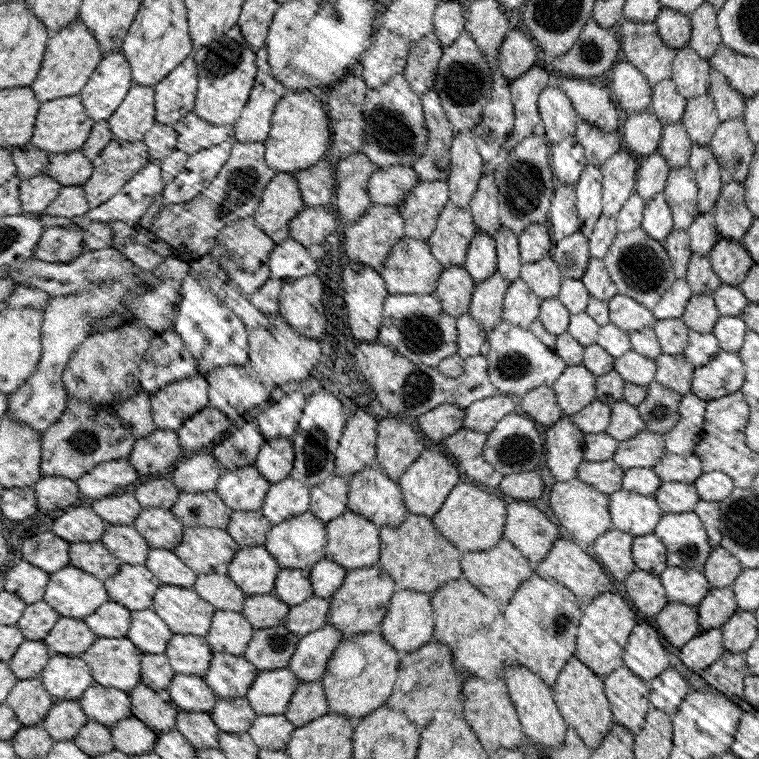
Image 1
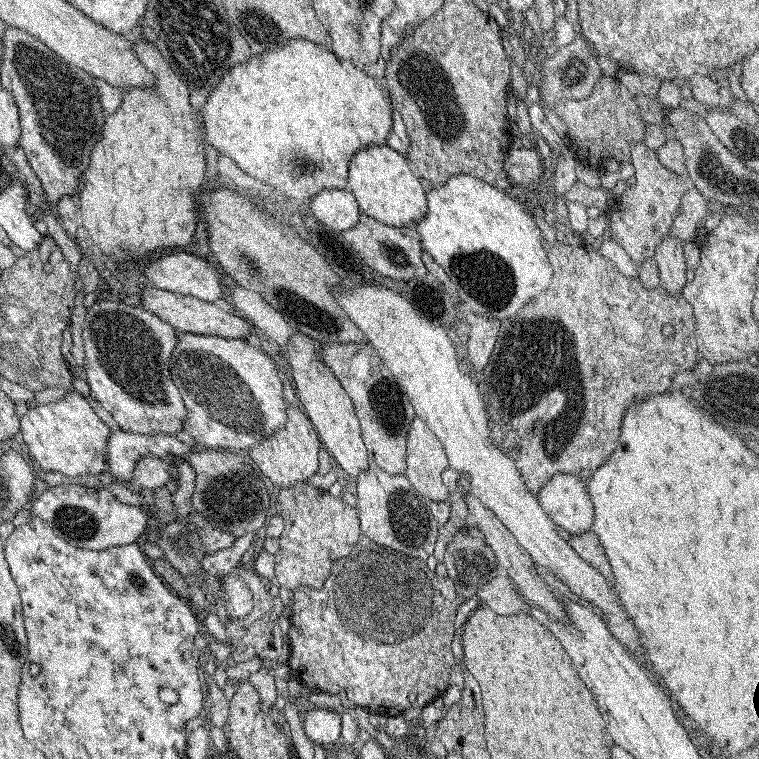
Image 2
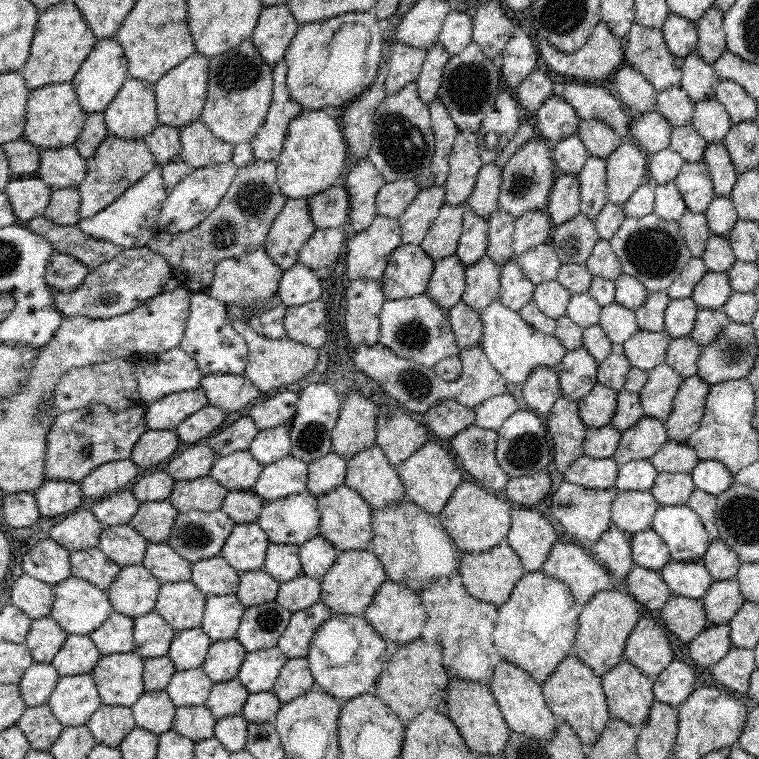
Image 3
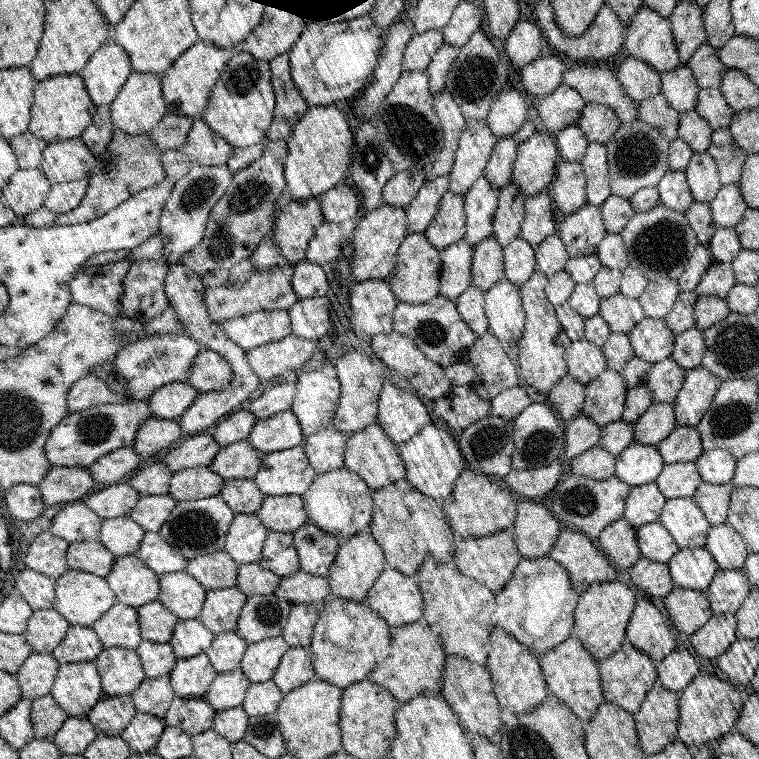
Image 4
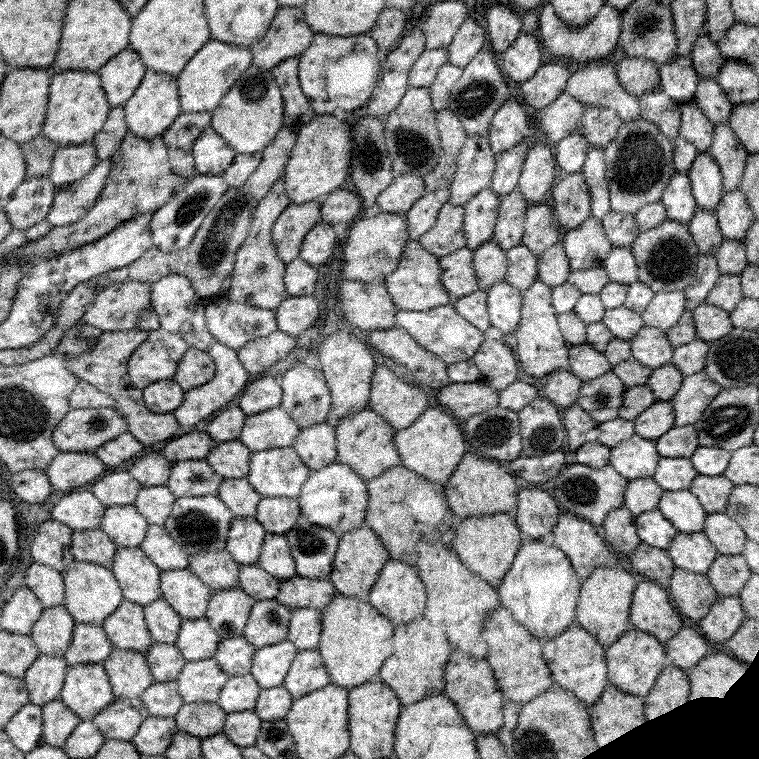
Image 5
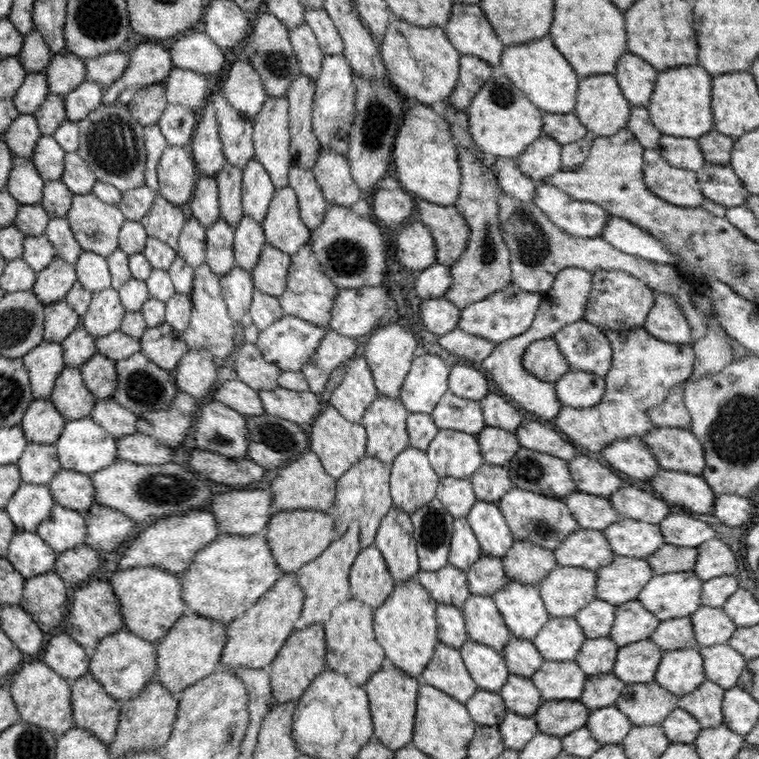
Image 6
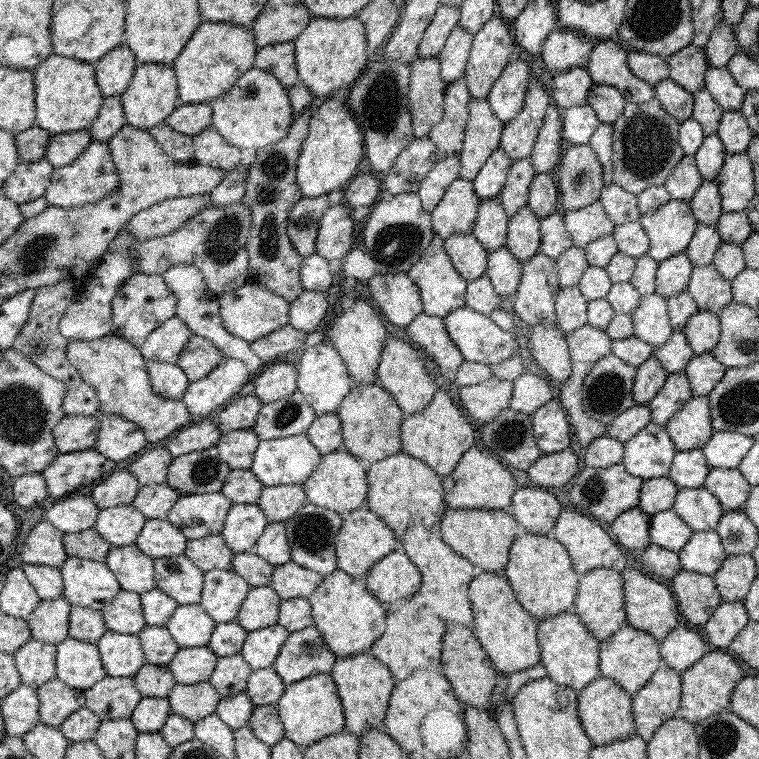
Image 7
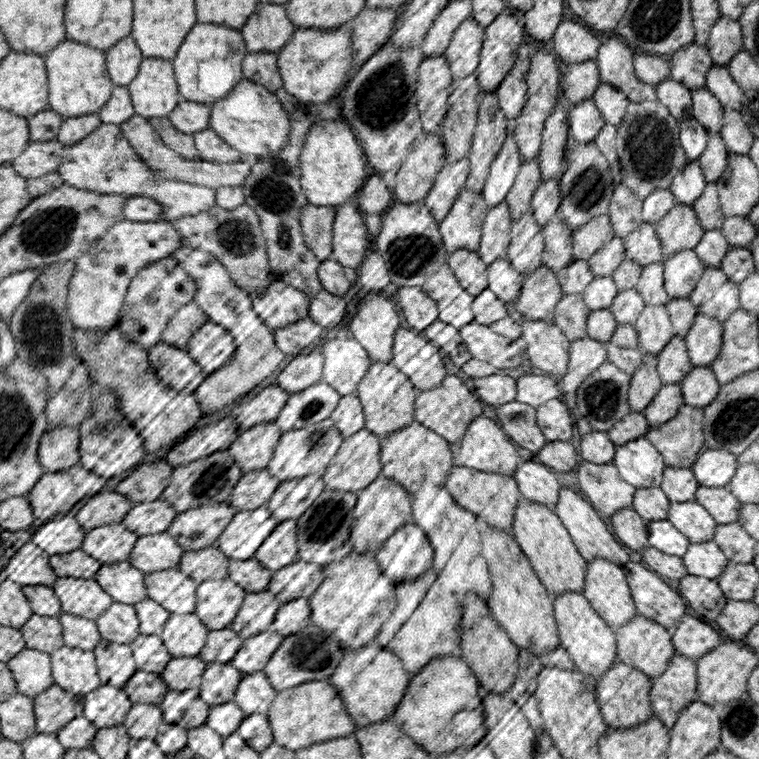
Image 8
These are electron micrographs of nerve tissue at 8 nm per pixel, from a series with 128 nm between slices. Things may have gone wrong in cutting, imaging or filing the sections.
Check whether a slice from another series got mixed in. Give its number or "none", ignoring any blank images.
2

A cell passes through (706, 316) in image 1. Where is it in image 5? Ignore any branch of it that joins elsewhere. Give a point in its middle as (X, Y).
(725, 294)

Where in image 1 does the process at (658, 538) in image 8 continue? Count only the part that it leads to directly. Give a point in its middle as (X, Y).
(647, 553)

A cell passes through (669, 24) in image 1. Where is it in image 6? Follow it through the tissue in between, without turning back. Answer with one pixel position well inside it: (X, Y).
(50, 8)

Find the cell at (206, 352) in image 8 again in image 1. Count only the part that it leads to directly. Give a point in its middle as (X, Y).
(234, 391)

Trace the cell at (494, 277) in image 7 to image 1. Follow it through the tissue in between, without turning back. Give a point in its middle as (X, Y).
(520, 362)

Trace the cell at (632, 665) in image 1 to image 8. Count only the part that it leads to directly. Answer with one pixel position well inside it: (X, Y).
(654, 599)

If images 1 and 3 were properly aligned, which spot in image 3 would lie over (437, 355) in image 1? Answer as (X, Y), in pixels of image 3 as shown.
(429, 356)

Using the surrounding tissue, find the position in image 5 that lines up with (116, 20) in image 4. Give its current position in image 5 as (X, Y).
(130, 22)

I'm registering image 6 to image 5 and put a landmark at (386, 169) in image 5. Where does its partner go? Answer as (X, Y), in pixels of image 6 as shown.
(359, 160)

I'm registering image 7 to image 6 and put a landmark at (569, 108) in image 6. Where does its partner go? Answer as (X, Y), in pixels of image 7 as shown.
(180, 100)

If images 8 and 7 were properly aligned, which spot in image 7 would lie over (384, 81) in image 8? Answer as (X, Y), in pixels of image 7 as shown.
(389, 73)

